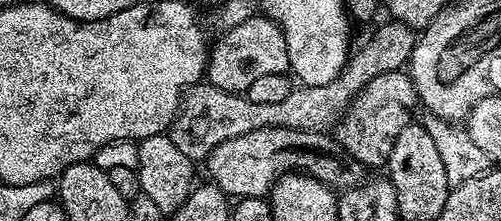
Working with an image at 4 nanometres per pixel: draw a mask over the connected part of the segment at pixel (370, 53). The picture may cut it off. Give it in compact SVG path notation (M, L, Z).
M386 20L386 23L346 60L346 67L323 86L303 86L291 89L280 104L252 104L241 93L221 90L209 84L199 84L186 91L178 115L170 123L168 131L172 144L191 160L204 160L224 140L244 136L265 126L283 126L289 130L313 130L326 132L342 117L351 100L376 76L384 72L403 69L409 63L415 31L402 22Z

